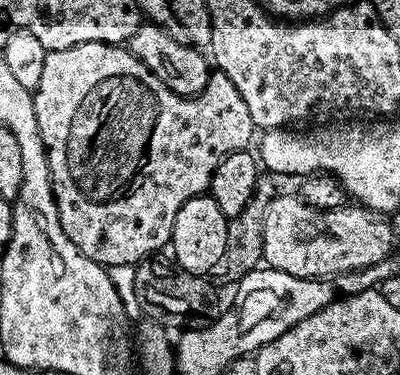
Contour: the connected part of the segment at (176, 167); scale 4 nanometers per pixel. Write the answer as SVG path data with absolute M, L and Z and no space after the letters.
M83 43L74 45L70 49L47 52L43 62L42 77L39 78L32 100L34 114L38 119L38 133L41 134L42 145L48 158L52 192L58 205L58 217L62 221L62 229L83 255L90 257L90 261L100 263L107 268L127 263L135 265L141 259L163 252L160 250L163 247L165 250L171 244L178 209L182 209L186 201L205 194L211 188L214 169L218 169L218 165L230 153L245 150L254 134L250 109L246 109L246 101L242 101L238 89L234 89L234 81L230 81L226 73L213 70L202 93L190 96L179 95L166 89L166 85L162 85L162 81L158 81L158 77L154 77L154 73L150 73L150 69L146 69L146 65L138 61L138 57L134 57L127 46L115 43Z

